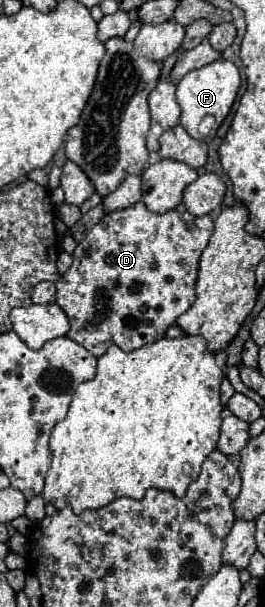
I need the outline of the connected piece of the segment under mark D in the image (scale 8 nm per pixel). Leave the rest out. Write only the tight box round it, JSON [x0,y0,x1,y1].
[56,202,214,358]

